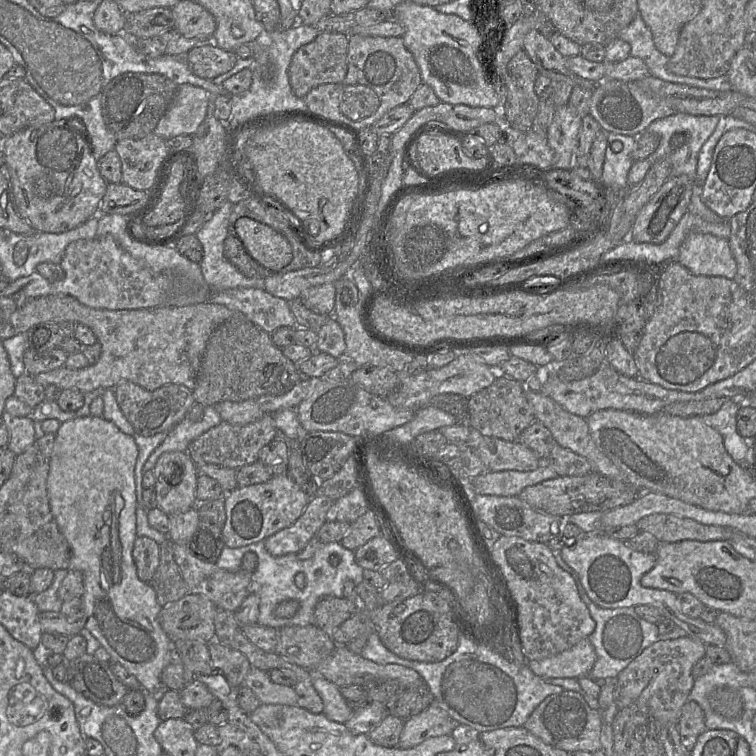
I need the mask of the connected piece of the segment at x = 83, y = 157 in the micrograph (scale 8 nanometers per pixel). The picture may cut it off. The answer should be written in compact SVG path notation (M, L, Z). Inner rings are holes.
M63 119L2 136L14 206L37 232L63 233L99 213L108 182L100 174L90 139L84 134L77 120Z

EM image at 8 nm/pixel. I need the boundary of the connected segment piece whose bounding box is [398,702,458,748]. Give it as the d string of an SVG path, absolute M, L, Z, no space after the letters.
M433 702L421 713L405 720L398 747L412 748L430 737L451 735L457 724L447 711Z

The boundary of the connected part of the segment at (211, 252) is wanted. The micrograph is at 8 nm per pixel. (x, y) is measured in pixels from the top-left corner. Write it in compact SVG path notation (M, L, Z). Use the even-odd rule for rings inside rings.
M225 200L195 233L203 247L203 258L199 263L202 274L213 291L264 289L264 278L245 276L224 255L224 241L229 235L232 207L233 203Z

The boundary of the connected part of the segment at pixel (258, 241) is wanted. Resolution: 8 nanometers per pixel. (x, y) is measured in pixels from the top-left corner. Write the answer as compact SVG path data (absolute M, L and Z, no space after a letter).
M249 217L234 224L235 235L245 244L251 258L270 271L281 271L293 259L289 241L272 227Z

